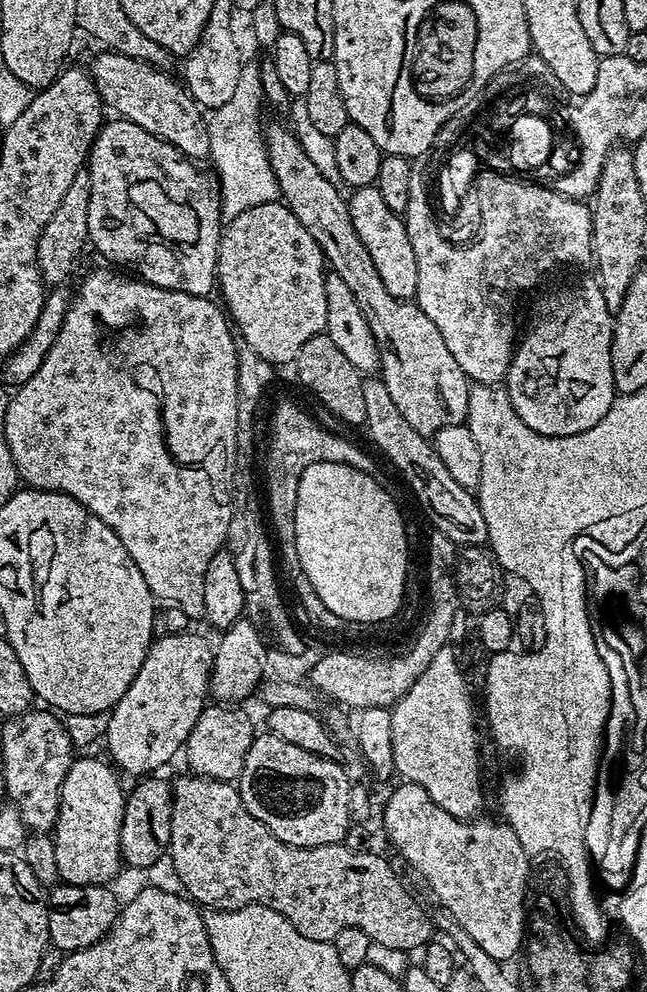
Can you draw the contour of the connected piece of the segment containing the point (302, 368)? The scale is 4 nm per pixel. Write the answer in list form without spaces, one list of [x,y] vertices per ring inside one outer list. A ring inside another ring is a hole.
[[[327,334],[310,338],[310,342],[306,342],[302,350],[298,350],[295,368],[297,378],[316,395],[317,402],[326,411],[333,412],[344,424],[363,425],[366,418],[366,401],[362,395],[365,377],[357,368],[350,366],[346,354],[342,354],[342,350],[338,350],[338,346],[330,342]]]

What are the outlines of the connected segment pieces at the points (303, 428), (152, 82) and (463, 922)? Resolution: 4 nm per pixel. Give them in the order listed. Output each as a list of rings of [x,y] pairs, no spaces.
[[[284,400],[272,412],[272,421],[268,424],[268,453],[264,456],[264,488],[262,484],[262,500],[266,505],[266,520],[276,531],[275,543],[278,545],[278,564],[288,575],[288,584],[296,591],[302,607],[316,624],[321,624],[328,632],[340,632],[346,628],[346,622],[334,614],[318,598],[314,586],[310,586],[310,578],[302,570],[298,562],[298,546],[294,534],[294,510],[298,506],[298,482],[302,482],[302,474],[306,466],[314,466],[314,462],[360,462],[364,452],[352,440],[323,428],[306,409],[292,400]]]
[[[100,50],[90,63],[90,71],[100,99],[111,111],[112,108],[116,111],[113,113],[119,119],[134,122],[142,126],[142,130],[173,144],[193,162],[208,156],[210,142],[205,113],[177,77],[175,80],[165,69],[111,50]]]
[[[407,782],[397,783],[397,788],[388,796],[388,801],[384,804],[384,832],[388,835],[390,843],[396,847],[396,852],[428,883],[428,888],[437,896],[439,907],[450,910],[458,920],[459,925],[463,927],[474,938],[478,946],[490,956],[498,961],[511,961],[516,955],[515,952],[521,951],[522,945],[526,940],[526,909],[524,906],[524,893],[528,891],[528,877],[530,875],[530,858],[525,850],[522,850],[522,842],[518,842],[518,834],[514,834],[511,826],[505,822],[496,820],[480,820],[481,818],[461,818],[454,814],[446,814],[442,806],[438,806],[422,790],[422,786],[409,784]]]

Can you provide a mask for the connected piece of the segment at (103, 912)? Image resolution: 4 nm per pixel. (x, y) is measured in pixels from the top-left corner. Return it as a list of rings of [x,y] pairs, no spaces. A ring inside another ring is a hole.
[[[63,882],[57,883],[46,896],[48,938],[51,947],[62,950],[65,954],[77,952],[98,943],[107,932],[110,932],[118,915],[118,903],[116,904],[116,896],[112,890],[111,887],[102,884],[74,886]]]

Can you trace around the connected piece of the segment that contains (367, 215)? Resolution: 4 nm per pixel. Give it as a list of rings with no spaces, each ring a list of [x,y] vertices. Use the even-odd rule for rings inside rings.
[[[375,186],[357,188],[351,195],[347,197],[350,222],[354,222],[354,230],[358,230],[358,238],[362,238],[362,246],[366,246],[378,270],[378,278],[382,278],[382,284],[394,294],[394,298],[412,300],[418,286],[418,262],[414,262],[414,246],[410,246],[410,234],[406,234],[401,213],[386,206]]]

